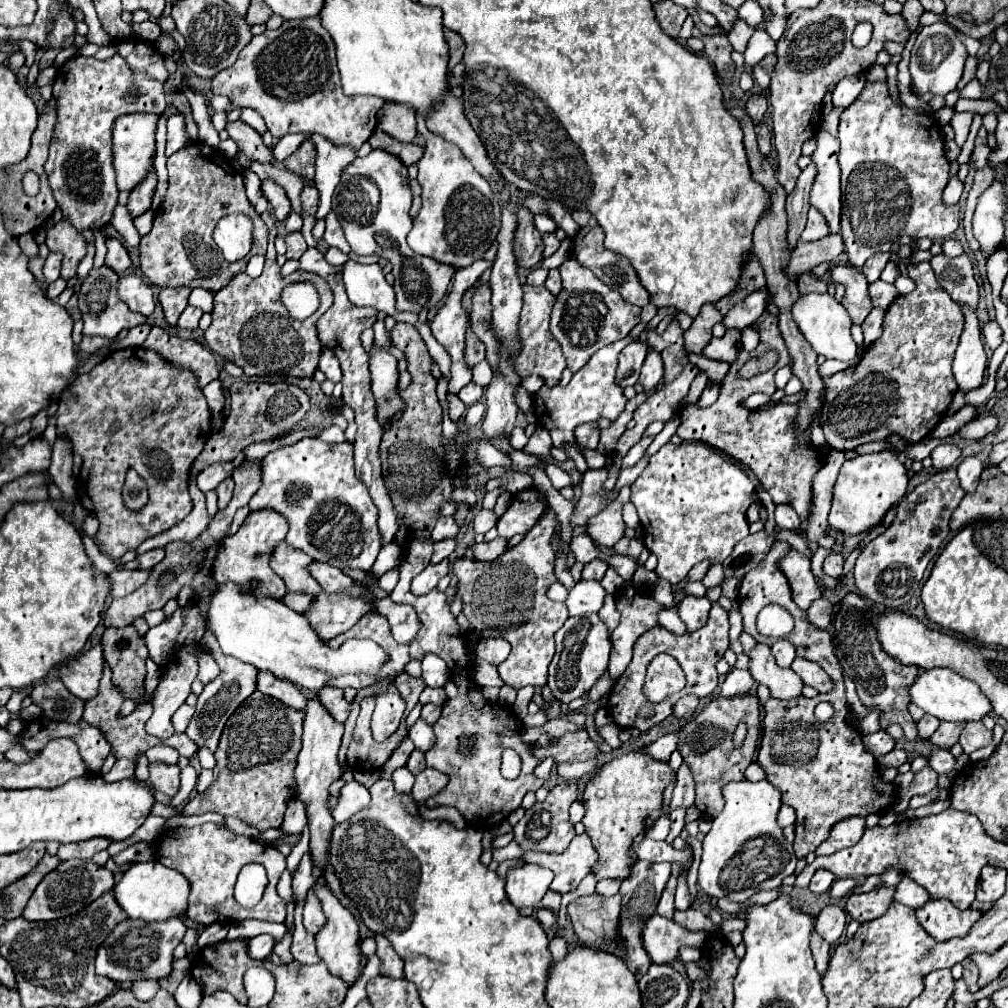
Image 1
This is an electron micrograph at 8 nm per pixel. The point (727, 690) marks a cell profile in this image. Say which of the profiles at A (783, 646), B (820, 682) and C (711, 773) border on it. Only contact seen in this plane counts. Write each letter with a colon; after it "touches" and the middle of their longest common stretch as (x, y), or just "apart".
A: apart
B: apart
C: touches (736, 696)

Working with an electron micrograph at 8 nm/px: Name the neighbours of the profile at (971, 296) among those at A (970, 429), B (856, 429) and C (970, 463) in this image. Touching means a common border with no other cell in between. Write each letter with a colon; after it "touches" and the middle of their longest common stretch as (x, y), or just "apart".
A: apart
B: touches (941, 286)
C: apart

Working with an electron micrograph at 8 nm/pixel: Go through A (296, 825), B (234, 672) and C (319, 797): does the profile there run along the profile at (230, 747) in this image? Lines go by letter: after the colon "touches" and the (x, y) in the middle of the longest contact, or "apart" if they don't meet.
A: touches (284, 813)
B: touches (228, 719)
C: touches (298, 755)

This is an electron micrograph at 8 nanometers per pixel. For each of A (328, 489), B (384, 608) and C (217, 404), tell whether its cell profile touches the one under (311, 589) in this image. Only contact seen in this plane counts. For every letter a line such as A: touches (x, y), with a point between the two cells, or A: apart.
A: touches (299, 549)
B: apart
C: apart

